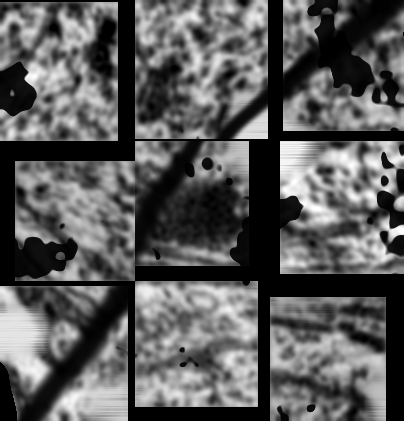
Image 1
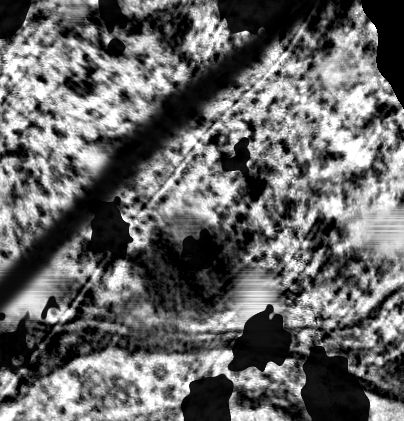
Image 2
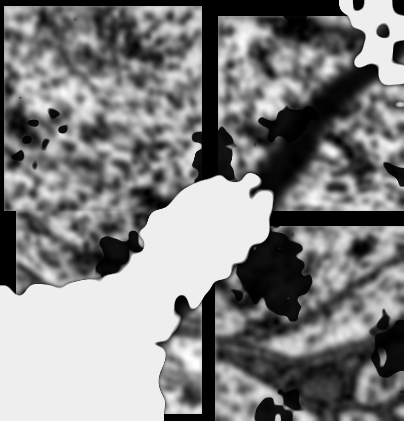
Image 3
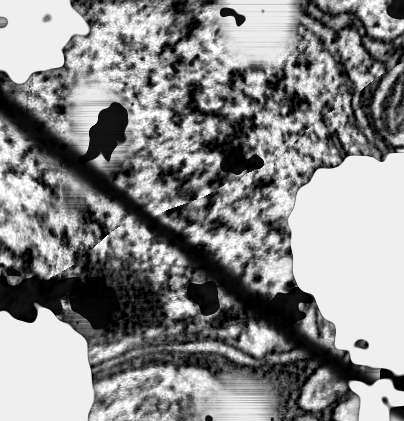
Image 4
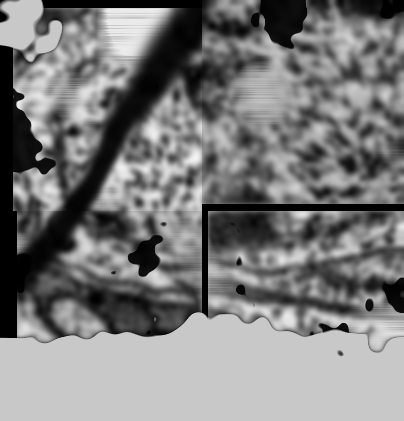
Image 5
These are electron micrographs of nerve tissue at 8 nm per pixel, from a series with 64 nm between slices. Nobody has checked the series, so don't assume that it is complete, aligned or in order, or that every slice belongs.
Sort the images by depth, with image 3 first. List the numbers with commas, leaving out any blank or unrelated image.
3, 2, 4, 1, 5

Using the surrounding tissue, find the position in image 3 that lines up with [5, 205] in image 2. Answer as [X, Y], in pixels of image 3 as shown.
[388, 197]

